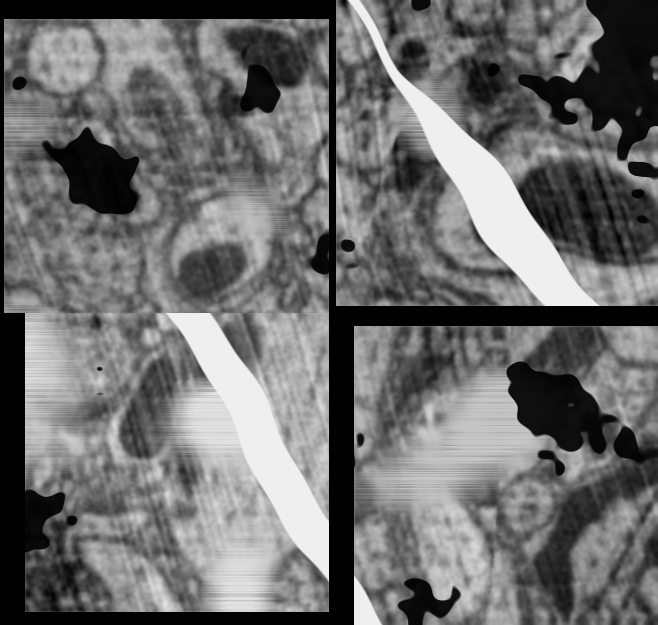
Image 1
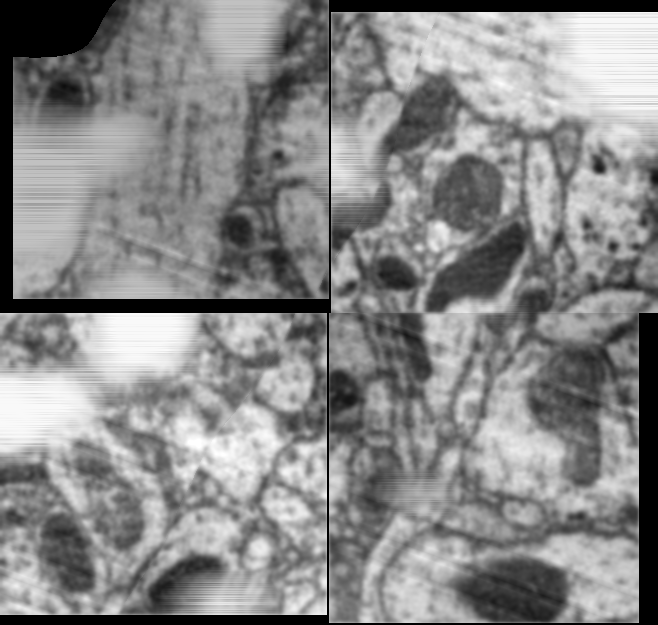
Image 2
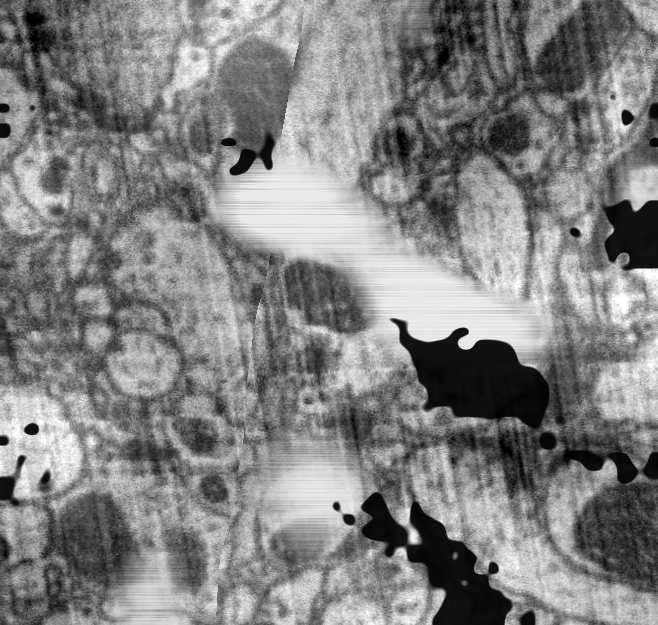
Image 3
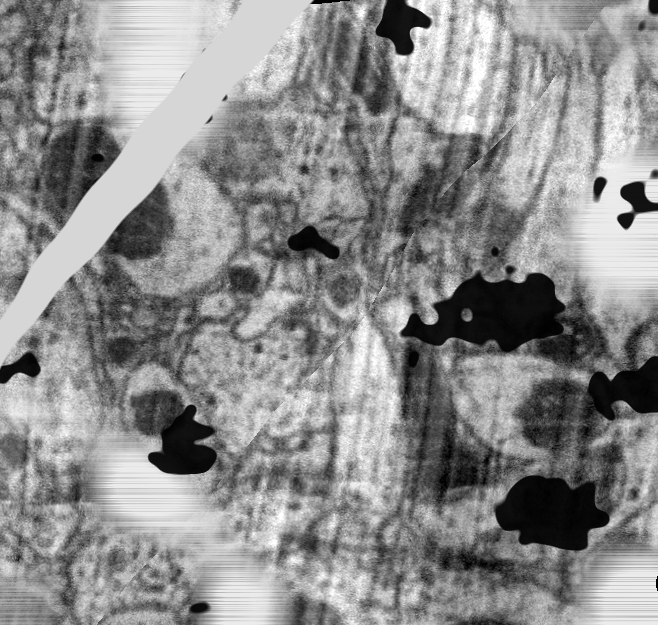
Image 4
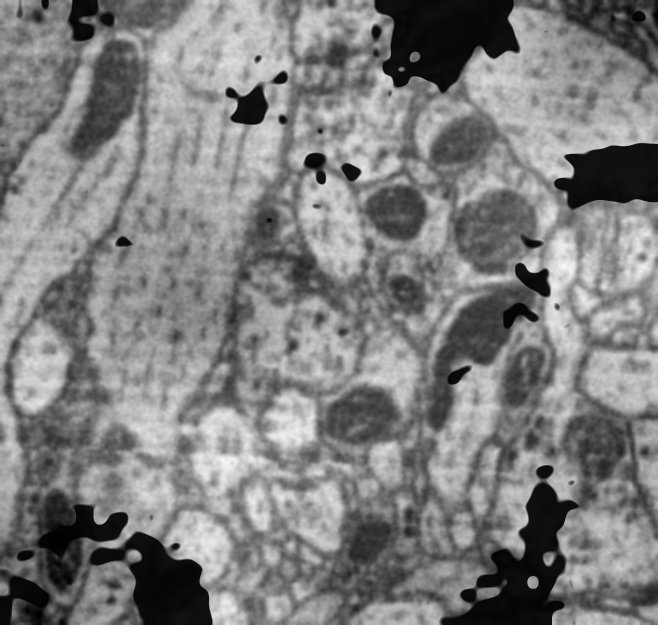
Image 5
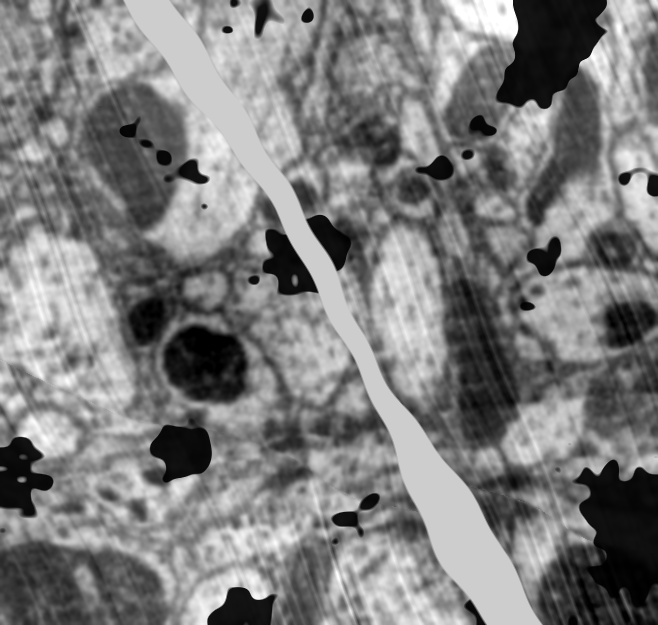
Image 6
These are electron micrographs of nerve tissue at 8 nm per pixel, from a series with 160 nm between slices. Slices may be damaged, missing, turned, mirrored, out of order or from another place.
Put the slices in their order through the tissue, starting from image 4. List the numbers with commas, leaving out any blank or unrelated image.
4, 6, 3, 1, 2, 5

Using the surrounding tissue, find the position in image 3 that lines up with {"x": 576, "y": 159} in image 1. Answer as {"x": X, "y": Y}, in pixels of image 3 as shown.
{"x": 642, "y": 483}

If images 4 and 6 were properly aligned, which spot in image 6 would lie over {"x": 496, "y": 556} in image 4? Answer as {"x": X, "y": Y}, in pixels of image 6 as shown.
{"x": 560, "y": 476}

